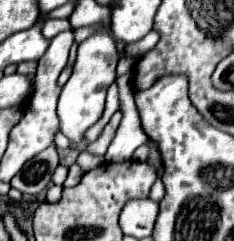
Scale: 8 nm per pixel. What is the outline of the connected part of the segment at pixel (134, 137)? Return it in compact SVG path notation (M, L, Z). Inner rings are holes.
M122 74L120 78L116 79L116 84L120 88L120 110L124 112L124 118L122 118L122 124L112 140L112 144L108 146L108 152L106 152L106 162L114 162L114 164L120 164L120 162L128 162L132 160L132 154L134 150L148 142L142 126L140 126L140 118L138 118L138 110L136 110L136 104L134 104L134 90L132 90L132 74Z

